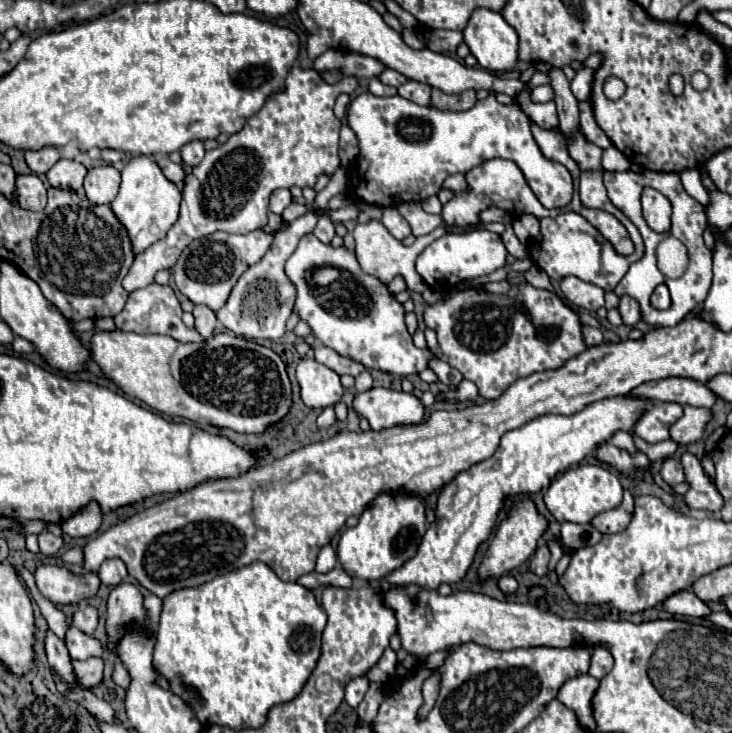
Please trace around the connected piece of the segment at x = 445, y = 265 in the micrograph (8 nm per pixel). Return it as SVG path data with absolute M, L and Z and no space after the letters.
M471 231L465 235L443 235L437 241L433 241L417 259L417 273L425 279L425 283L433 291L449 291L455 285L475 279L481 275L489 275L503 267L507 261L507 249L497 233L489 231Z

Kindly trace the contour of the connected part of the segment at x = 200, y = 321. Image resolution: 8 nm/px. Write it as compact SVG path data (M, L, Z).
M195 305L193 315L195 315L195 327L197 327L197 331L199 331L205 339L209 339L209 337L213 335L215 327L217 327L217 317L215 317L215 313L213 313L207 305Z

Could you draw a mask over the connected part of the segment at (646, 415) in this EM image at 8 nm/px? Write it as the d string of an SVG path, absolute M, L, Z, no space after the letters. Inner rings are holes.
M649 403L635 423L635 433L647 443L669 439L669 427L683 415L679 403Z

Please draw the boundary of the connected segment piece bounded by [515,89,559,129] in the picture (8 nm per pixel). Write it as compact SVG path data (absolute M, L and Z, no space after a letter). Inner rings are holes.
M529 89L521 91L515 101L525 111L525 115L533 123L537 123L541 129L557 129L559 119L557 119L557 109L555 109L555 103L553 101L549 101L549 103L533 103L529 99Z

